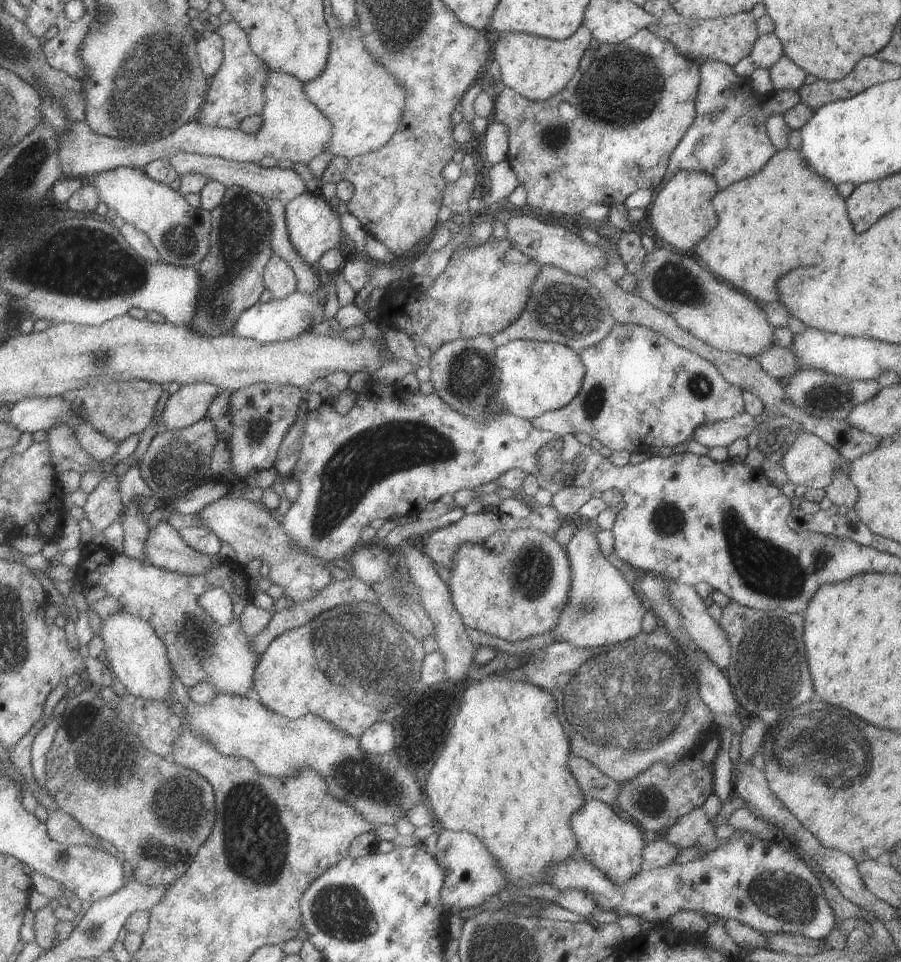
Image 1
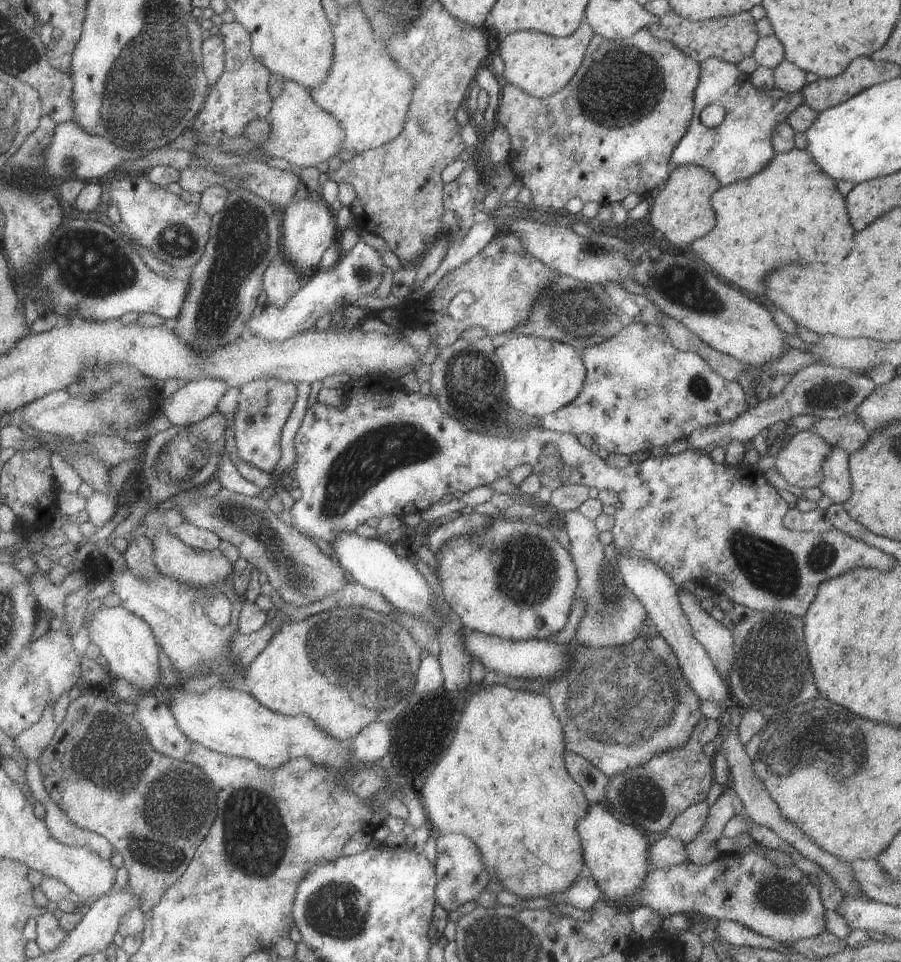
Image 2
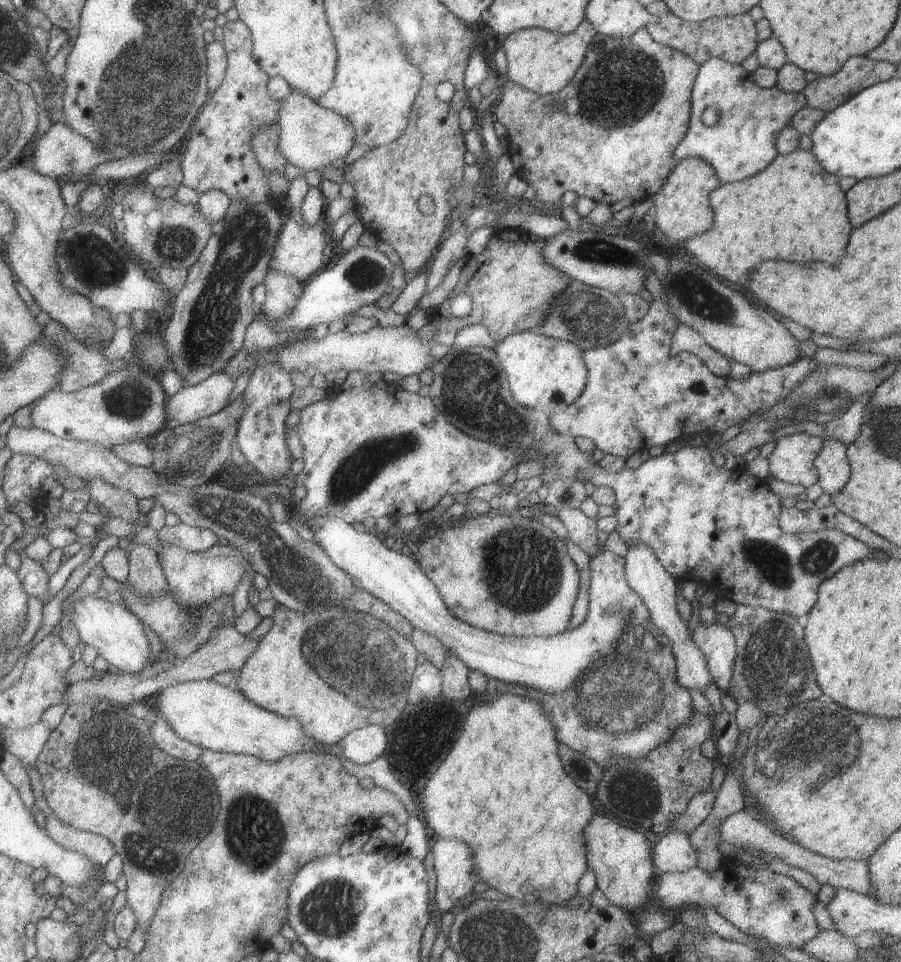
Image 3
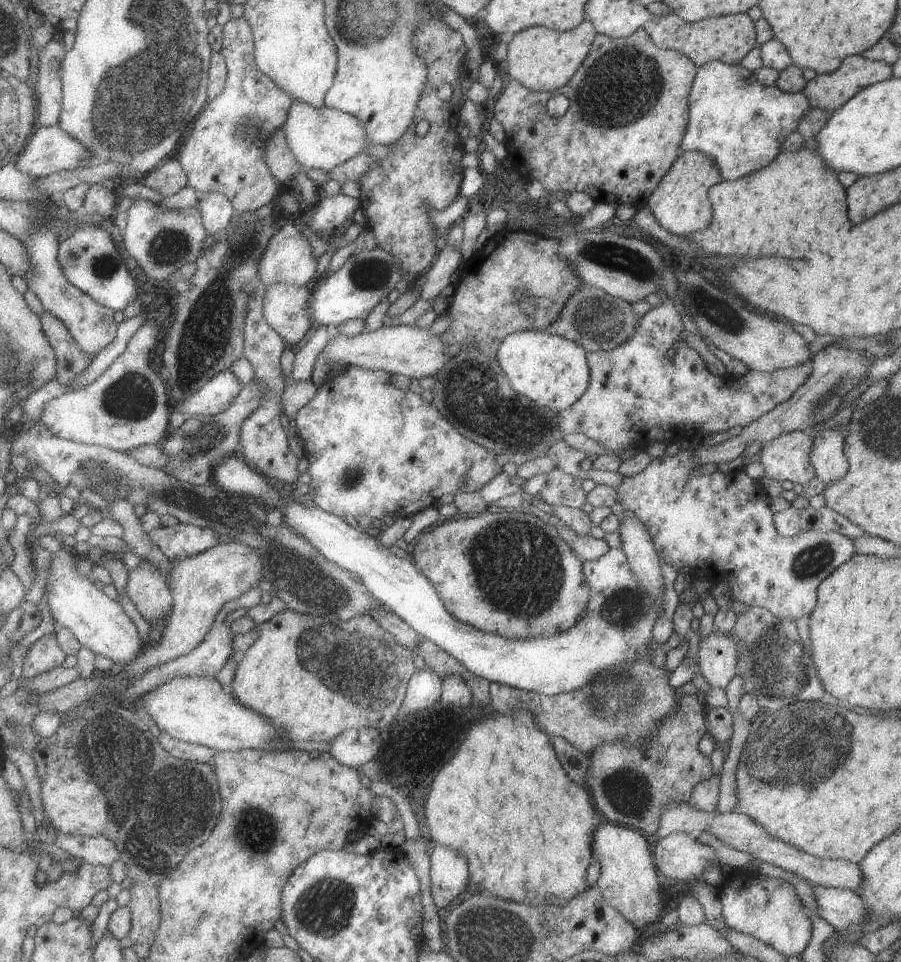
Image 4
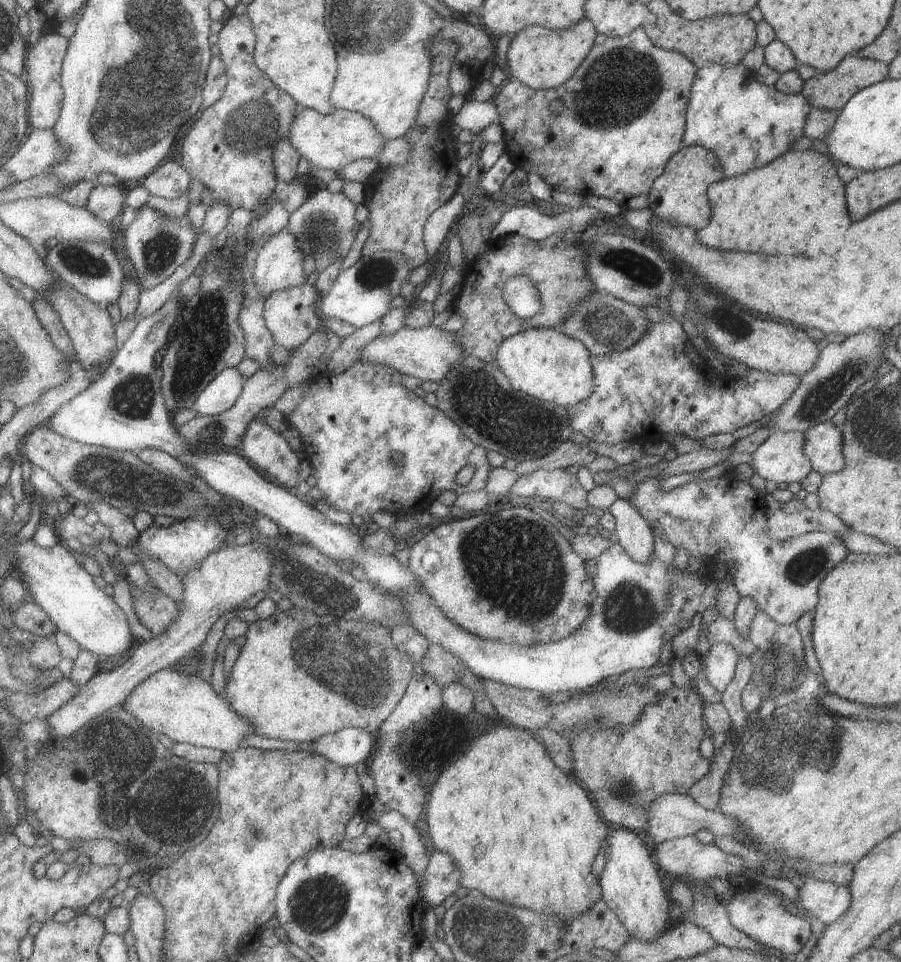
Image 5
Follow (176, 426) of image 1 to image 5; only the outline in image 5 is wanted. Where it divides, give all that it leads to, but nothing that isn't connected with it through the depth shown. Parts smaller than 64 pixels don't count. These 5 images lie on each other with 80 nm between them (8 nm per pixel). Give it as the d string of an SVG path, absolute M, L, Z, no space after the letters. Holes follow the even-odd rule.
M225 367L209 381L192 404L199 415L218 415L237 400L246 378L235 368Z

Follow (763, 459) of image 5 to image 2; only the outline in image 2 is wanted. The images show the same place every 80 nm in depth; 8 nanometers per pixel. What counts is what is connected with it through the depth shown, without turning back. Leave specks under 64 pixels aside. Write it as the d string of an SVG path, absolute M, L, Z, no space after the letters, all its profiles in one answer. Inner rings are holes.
M811 430L797 432L787 442L775 456L776 472L799 489L817 487L823 478L820 466L829 455L830 445Z

